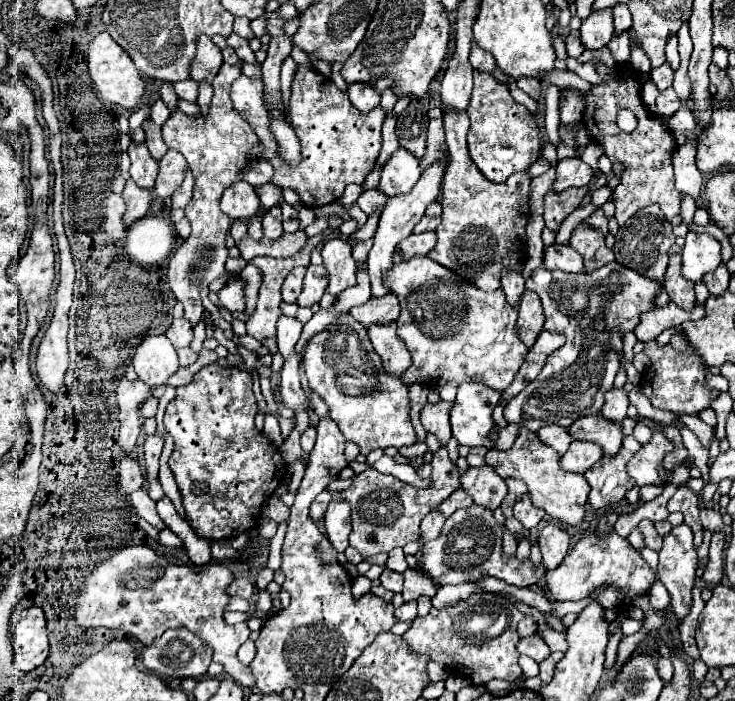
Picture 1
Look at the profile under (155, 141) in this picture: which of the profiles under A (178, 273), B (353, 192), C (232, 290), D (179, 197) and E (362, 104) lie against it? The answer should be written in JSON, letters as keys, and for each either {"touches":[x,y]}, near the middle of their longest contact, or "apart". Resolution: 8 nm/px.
{"A":{"touches":[162,138]},"B":"apart","C":"apart","D":"apart","E":"apart"}

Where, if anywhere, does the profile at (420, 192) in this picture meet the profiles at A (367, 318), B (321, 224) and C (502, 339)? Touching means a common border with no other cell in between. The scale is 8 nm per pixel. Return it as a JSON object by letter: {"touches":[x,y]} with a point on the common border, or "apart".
{"A":{"touches":[382,297]},"B":"apart","C":{"touches":[383,278]}}

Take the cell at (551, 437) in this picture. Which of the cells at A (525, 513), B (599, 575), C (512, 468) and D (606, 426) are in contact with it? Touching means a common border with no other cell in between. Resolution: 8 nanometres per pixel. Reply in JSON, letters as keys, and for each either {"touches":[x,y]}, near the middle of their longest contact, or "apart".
{"A":"apart","B":"apart","C":{"touches":[547,444]},"D":{"touches":[569,434]}}

